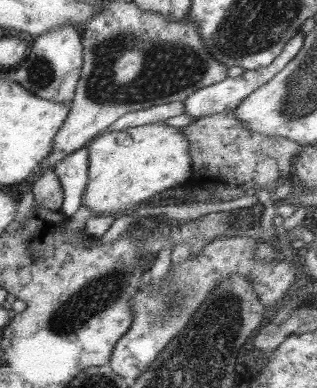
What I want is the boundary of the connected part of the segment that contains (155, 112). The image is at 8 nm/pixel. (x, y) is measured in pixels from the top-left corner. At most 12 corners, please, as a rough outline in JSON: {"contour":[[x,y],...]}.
{"contour":[[183,101],[124,114],[103,130],[159,123],[185,113]]}

